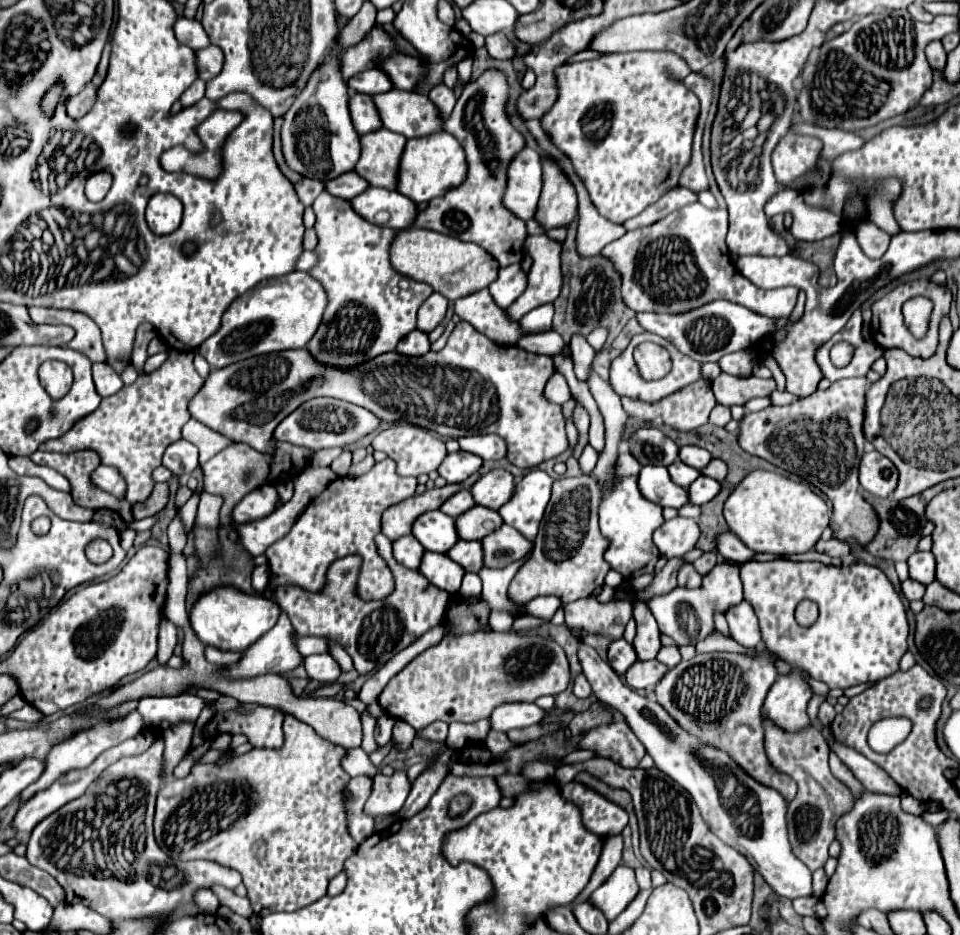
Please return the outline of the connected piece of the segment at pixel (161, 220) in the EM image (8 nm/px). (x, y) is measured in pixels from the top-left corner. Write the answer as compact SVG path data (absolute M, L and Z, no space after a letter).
M157 193L149 199L147 205L147 223L153 233L167 235L181 225L183 205L177 197L169 193Z

